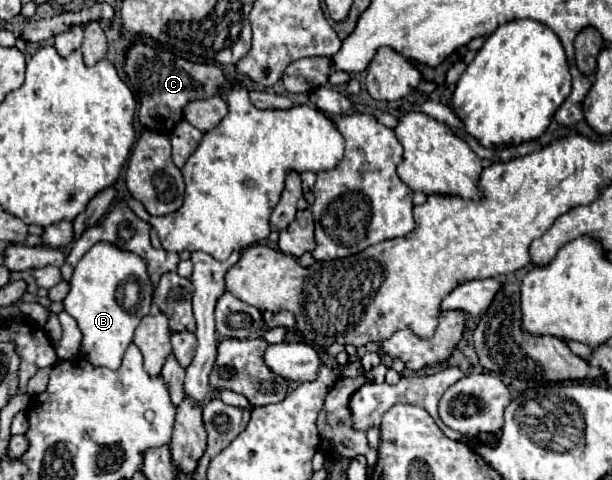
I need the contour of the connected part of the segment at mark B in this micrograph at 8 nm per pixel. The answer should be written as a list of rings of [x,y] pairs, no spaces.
[[[99,242],[79,260],[69,284],[71,290],[63,304],[77,320],[83,334],[81,356],[93,366],[117,370],[127,346],[133,340],[135,328],[141,318],[149,314],[153,288],[145,262],[135,258],[135,254],[123,254],[123,250],[115,250],[115,246],[107,246],[107,242]]]

